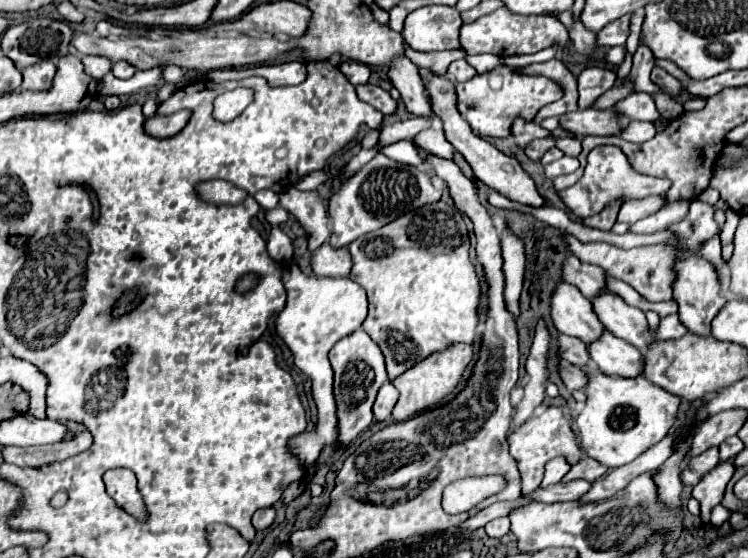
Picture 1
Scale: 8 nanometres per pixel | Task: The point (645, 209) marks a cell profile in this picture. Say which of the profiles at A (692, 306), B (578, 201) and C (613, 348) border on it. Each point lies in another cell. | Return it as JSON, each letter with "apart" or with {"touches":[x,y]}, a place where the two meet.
{"A":"apart","B":{"touches":[645,196]},"C":"apart"}

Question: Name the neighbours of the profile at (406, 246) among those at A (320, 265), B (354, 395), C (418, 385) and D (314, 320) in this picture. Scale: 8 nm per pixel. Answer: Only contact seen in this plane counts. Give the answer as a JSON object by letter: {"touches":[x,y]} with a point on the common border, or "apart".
{"A":{"touches":[351,260]},"B":{"touches":[379,349]},"C":{"touches":[429,354]},"D":{"touches":[366,298]}}

